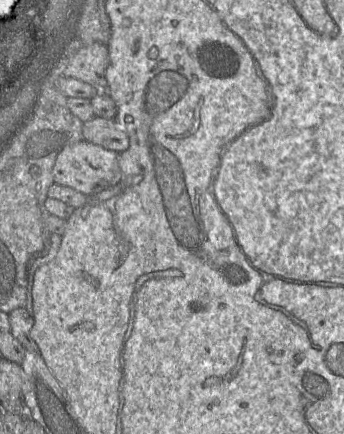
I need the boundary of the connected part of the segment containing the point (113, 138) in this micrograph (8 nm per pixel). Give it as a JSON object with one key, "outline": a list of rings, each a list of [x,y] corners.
{"outline":[[[94,117],[83,123],[83,139],[107,150],[122,153],[129,147],[129,137],[114,119]]]}

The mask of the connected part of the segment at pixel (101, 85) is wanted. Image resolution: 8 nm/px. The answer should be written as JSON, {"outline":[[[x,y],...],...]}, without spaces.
{"outline":[[[93,43],[81,47],[70,57],[63,71],[66,78],[74,78],[90,84],[98,90],[106,88],[106,70],[109,66],[107,46]]]}

